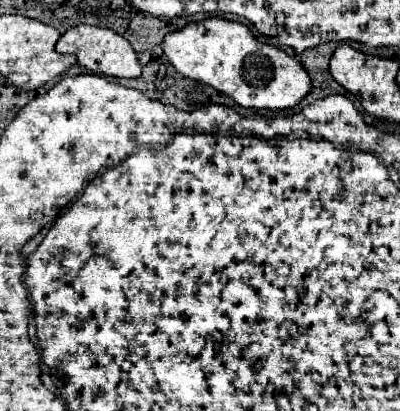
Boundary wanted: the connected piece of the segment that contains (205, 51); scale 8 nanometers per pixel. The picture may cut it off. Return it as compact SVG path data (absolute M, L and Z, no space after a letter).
M211 17L199 23L191 23L181 31L167 33L163 39L163 51L169 59L169 63L185 77L195 79L199 83L211 85L217 91L229 95L235 103L247 109L291 109L295 107L309 91L311 91L311 79L303 65L289 57L285 51L261 43L243 23L235 21L225 21L219 17Z

